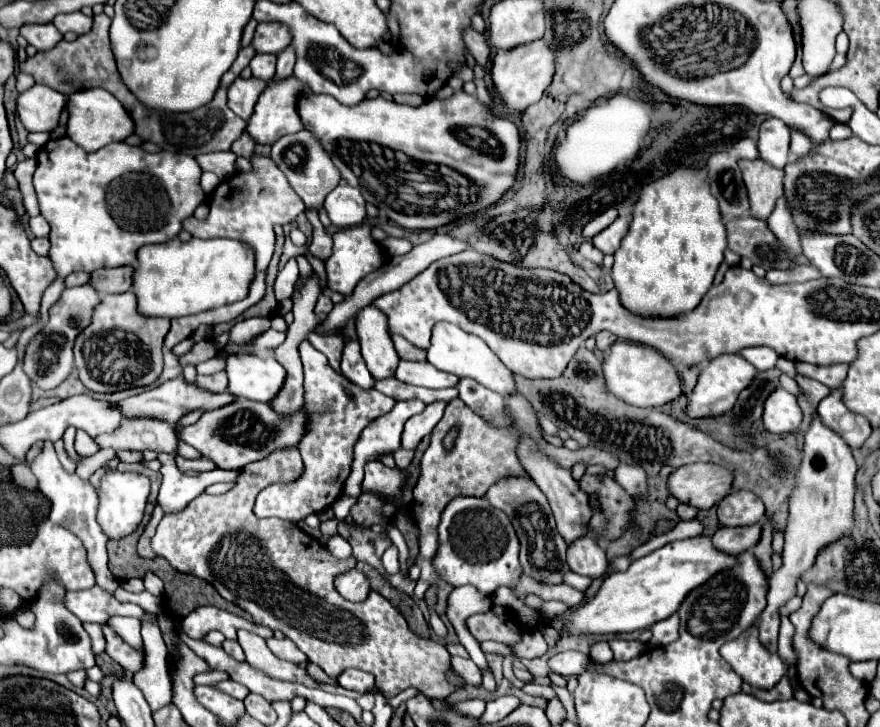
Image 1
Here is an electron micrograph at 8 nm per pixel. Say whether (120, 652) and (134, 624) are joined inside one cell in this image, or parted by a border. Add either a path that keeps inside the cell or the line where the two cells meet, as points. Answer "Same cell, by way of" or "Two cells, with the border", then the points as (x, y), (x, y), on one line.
Two cells, with the border (112, 626), (113, 630), (116, 630), (116, 633), (126, 643), (129, 643), (129, 646), (133, 647), (133, 650), (139, 650), (142, 647)

